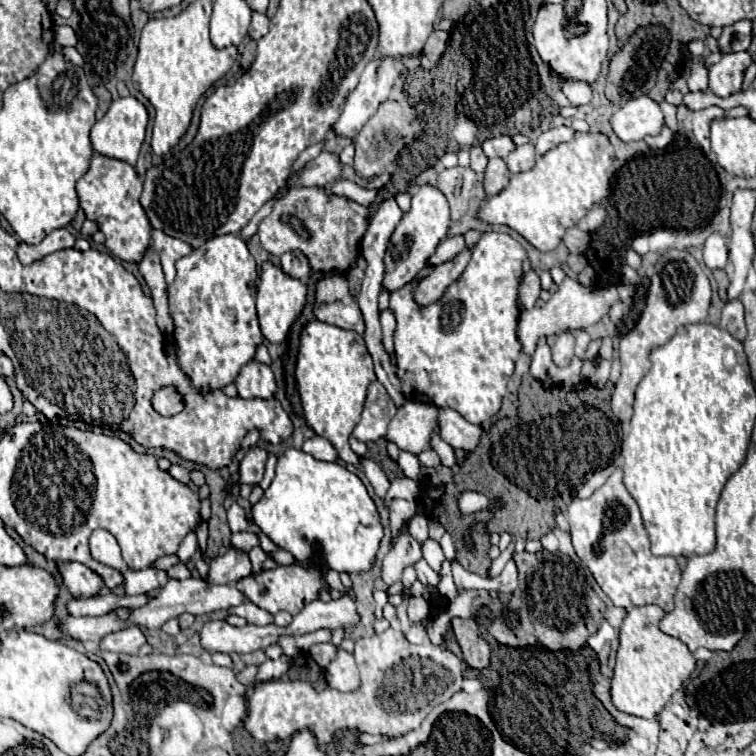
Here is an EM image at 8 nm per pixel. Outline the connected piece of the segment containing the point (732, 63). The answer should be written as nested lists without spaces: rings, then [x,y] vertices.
[[[747,51],[723,55],[719,63],[709,67],[709,89],[717,97],[729,97],[741,91],[743,73],[751,65],[751,57]]]

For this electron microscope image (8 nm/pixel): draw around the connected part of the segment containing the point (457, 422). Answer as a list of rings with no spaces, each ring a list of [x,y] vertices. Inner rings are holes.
[[[439,409],[441,439],[447,441],[453,449],[473,451],[481,437],[481,427],[463,419],[455,409]]]

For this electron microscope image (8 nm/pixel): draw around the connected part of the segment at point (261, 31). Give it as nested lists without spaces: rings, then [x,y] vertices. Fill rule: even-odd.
[[[253,13],[253,21],[249,25],[249,37],[251,39],[261,39],[269,31],[269,19],[263,13]]]

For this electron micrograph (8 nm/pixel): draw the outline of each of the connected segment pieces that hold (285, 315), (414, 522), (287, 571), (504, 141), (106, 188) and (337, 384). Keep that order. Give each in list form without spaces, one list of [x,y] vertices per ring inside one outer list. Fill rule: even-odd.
[[[273,263],[263,265],[263,273],[257,287],[257,313],[259,313],[261,331],[269,343],[277,345],[287,339],[291,325],[305,307],[305,297],[307,297],[307,287],[299,279],[291,279],[281,271],[281,267]]]
[[[416,515],[407,522],[406,530],[420,545],[422,545],[429,536],[428,520],[424,515]]]
[[[313,559],[313,563],[309,563],[309,565],[293,563],[287,567],[275,567],[275,569],[263,571],[259,575],[249,575],[249,577],[237,581],[237,587],[239,587],[239,591],[243,591],[243,595],[247,595],[249,601],[253,601],[261,609],[267,609],[273,615],[279,611],[297,615],[307,603],[315,601],[319,597],[319,593],[327,587],[325,585],[325,567],[317,559]]]
[[[491,137],[487,141],[481,143],[485,155],[491,159],[491,157],[499,157],[499,159],[507,159],[507,155],[517,147],[513,143],[511,137]]]
[[[97,153],[91,159],[87,175],[83,175],[83,179],[79,179],[77,183],[79,203],[87,219],[95,221],[99,229],[105,233],[105,247],[111,251],[111,255],[127,263],[139,263],[151,245],[151,223],[139,203],[141,191],[143,185],[129,163]]]
[[[311,321],[301,333],[301,345],[297,355],[295,377],[299,383],[299,395],[303,403],[303,415],[307,425],[335,447],[345,463],[359,463],[359,457],[349,447],[349,435],[361,419],[367,387],[375,381],[373,359],[365,347],[365,341],[355,331],[345,331],[341,327]]]

